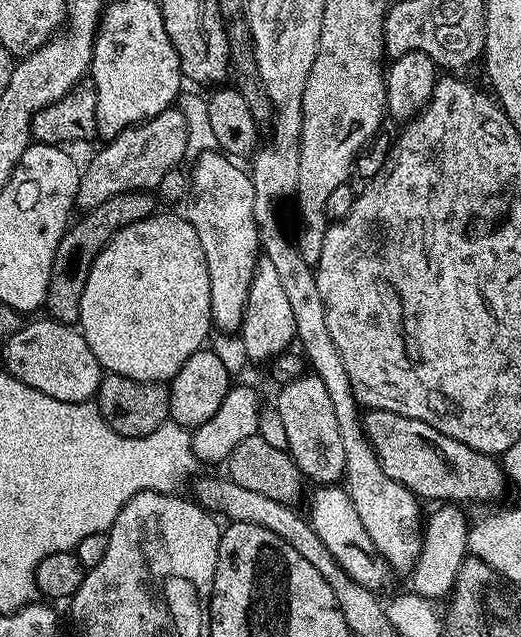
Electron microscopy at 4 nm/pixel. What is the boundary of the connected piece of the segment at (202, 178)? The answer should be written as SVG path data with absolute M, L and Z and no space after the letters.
M203 151L196 157L195 170L189 173L189 220L201 239L209 267L211 320L216 330L235 331L242 326L249 283L261 260L251 174L222 151Z

